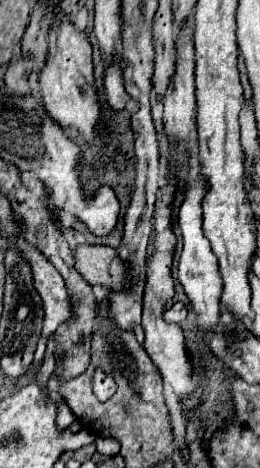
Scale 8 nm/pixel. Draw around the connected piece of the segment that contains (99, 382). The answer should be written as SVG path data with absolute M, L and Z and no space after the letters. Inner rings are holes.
M95 370L95 374L93 374L93 390L99 390L99 400L105 402L115 394L115 380L111 376L105 376L103 370Z

